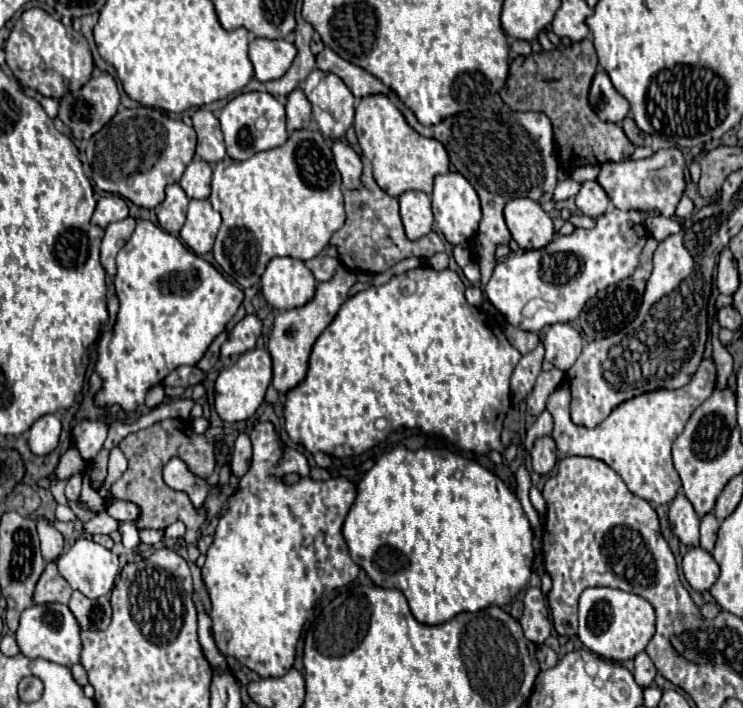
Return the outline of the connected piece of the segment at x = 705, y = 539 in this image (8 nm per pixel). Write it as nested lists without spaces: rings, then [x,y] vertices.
[[[707,513],[701,519],[701,549],[713,551],[717,541],[717,531],[719,531],[719,521],[715,519],[713,513]]]

